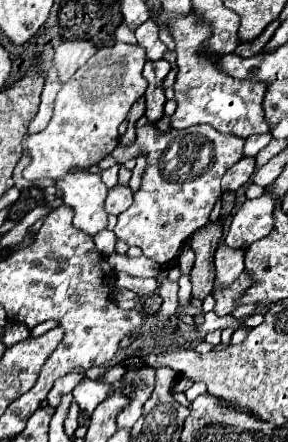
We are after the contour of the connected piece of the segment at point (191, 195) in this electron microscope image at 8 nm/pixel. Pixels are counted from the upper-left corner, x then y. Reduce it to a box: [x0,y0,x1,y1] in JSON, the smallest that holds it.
[114,124,244,264]

